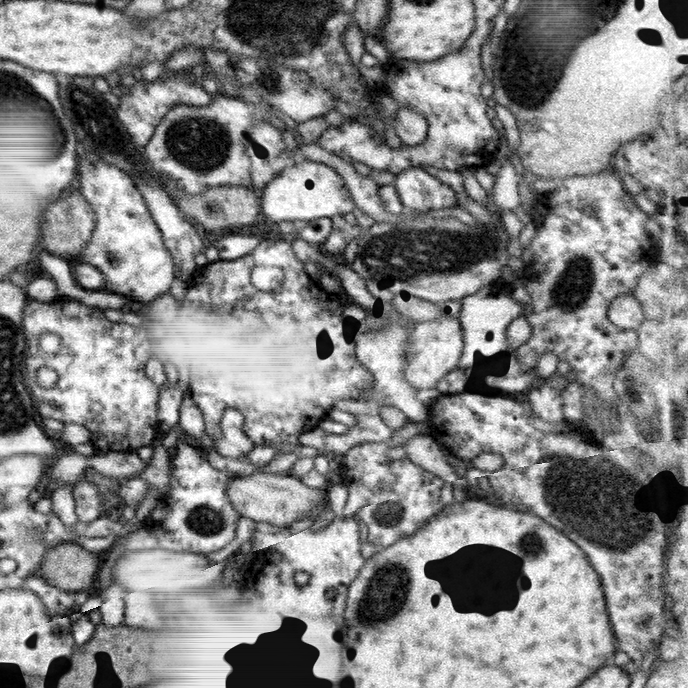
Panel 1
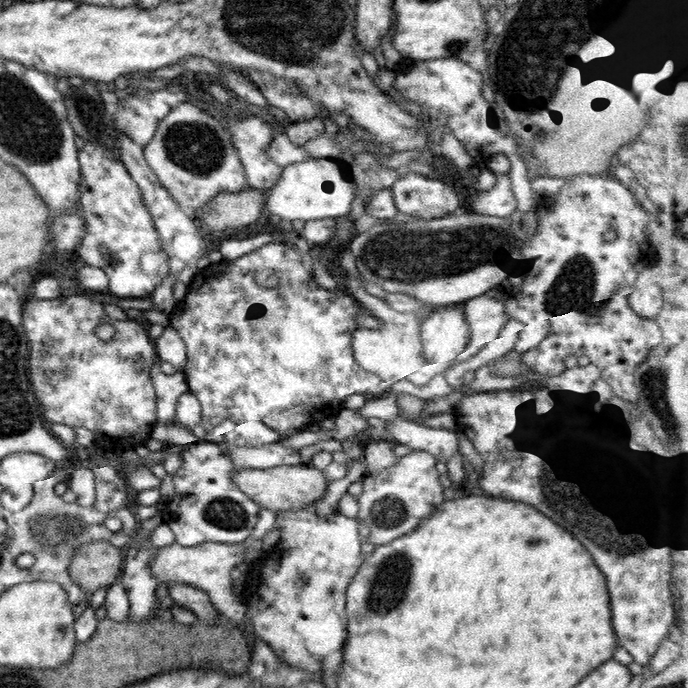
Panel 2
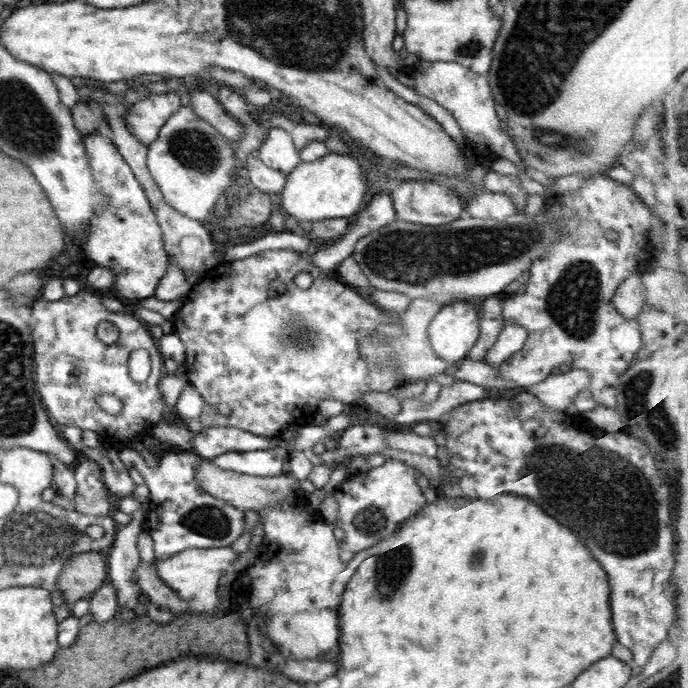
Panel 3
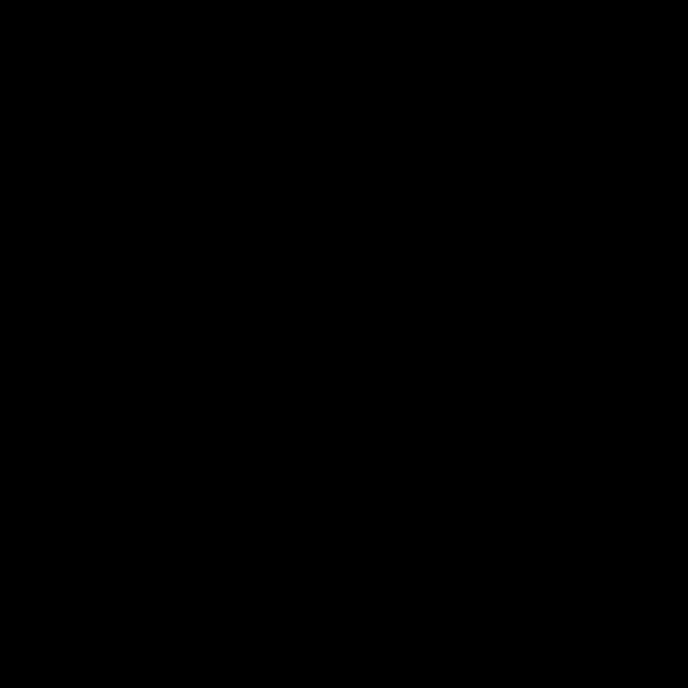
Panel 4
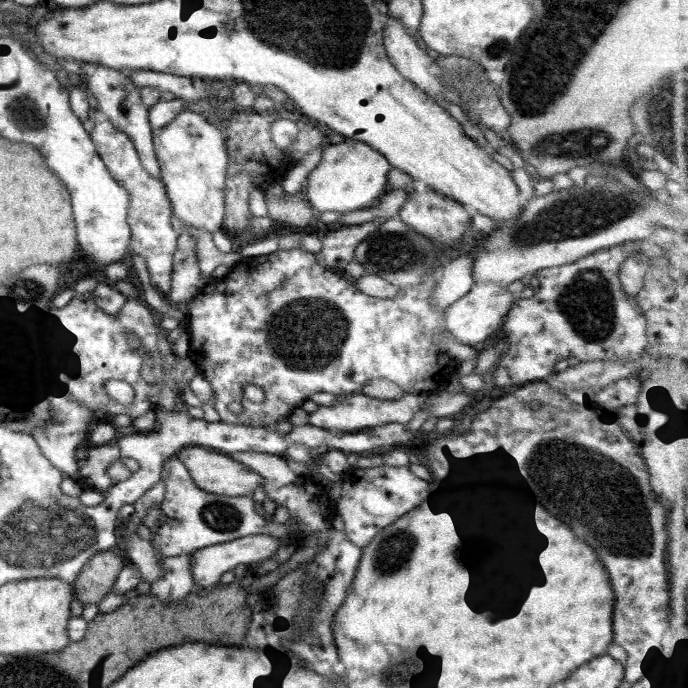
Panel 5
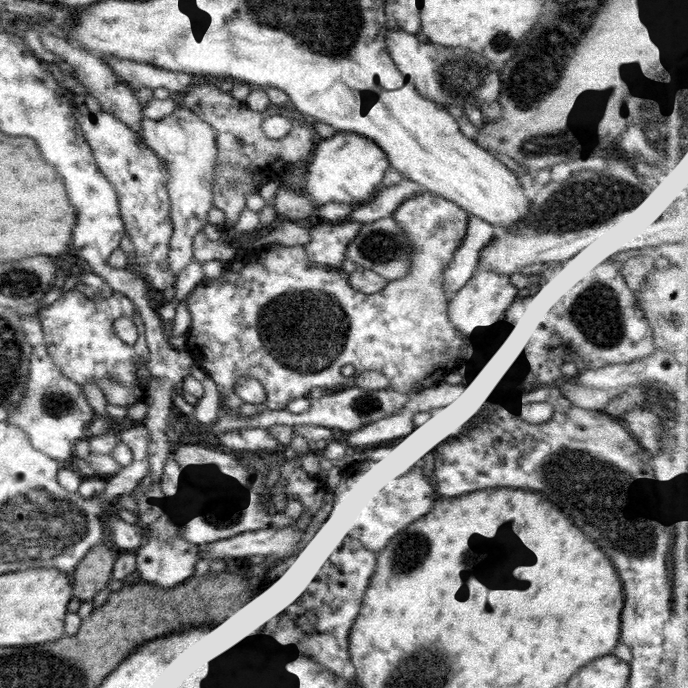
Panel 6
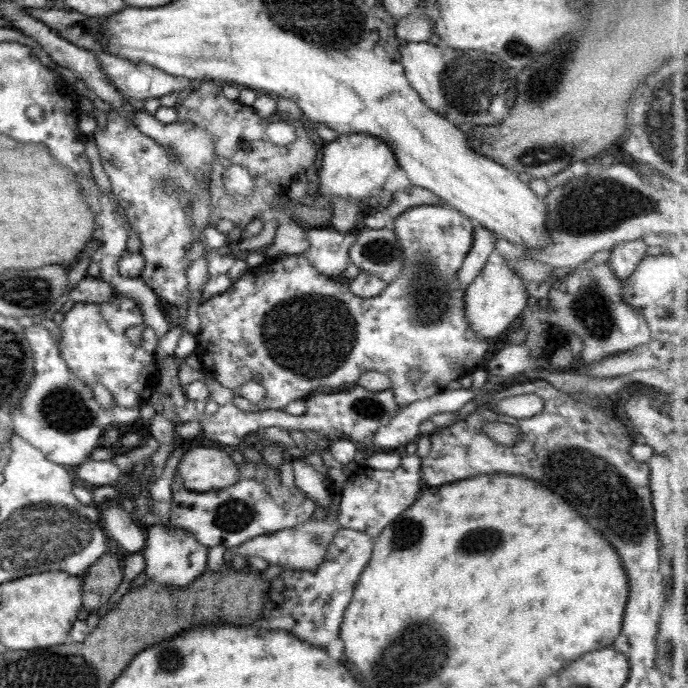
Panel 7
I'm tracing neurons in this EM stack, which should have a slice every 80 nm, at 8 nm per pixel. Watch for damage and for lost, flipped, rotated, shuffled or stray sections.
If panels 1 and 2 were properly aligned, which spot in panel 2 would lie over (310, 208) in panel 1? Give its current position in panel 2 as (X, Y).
(309, 209)

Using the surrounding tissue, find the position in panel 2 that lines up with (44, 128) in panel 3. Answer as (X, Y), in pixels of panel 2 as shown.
(41, 127)

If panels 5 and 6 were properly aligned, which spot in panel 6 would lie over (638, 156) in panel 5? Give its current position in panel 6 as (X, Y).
(632, 150)

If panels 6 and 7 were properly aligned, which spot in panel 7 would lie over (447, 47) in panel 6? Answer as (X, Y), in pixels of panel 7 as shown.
(453, 53)

